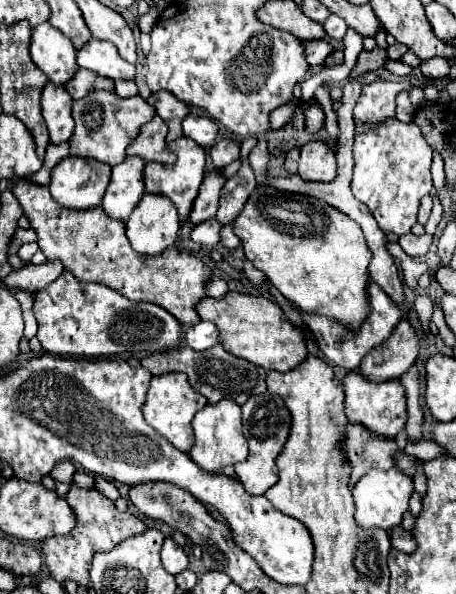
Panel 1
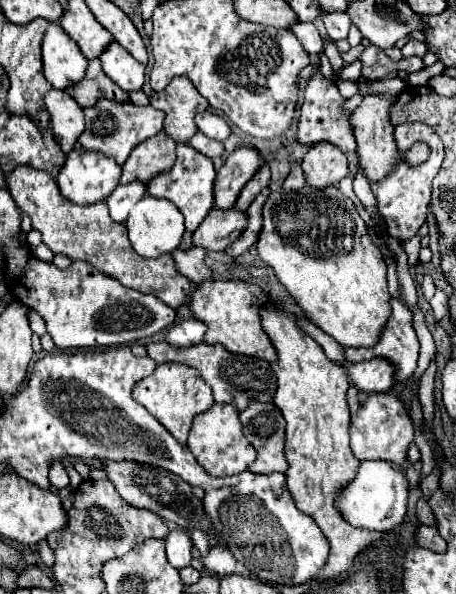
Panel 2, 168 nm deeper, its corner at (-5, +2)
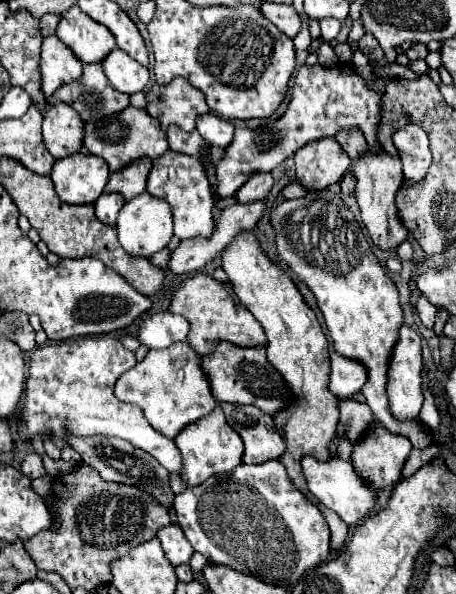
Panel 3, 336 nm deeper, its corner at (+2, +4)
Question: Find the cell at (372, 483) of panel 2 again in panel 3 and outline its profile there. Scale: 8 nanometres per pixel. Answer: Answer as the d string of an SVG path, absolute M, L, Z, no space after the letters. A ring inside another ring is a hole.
M309 455L309 457L303 457L301 467L303 467L303 475L307 479L309 493L321 505L335 511L347 525L357 525L373 509L377 493L359 479L359 475L355 473L355 469L349 461L343 461L339 457L331 457L329 461L319 461L319 459Z

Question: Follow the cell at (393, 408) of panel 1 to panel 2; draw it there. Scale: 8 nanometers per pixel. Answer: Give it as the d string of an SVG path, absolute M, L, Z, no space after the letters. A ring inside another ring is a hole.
M376 393L368 395L368 399L360 405L360 411L352 415L350 425L350 447L354 455L364 459L386 459L390 463L404 463L408 445L414 441L412 421L404 409L404 403L394 393Z

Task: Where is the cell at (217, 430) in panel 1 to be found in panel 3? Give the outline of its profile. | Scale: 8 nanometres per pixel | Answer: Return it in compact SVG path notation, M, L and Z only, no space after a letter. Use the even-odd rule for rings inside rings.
M219 405L215 407L213 413L203 417L203 421L195 421L187 425L183 431L179 431L173 441L181 453L181 479L187 483L187 487L195 487L211 475L233 471L241 463L241 457L243 457L243 441L227 425Z

